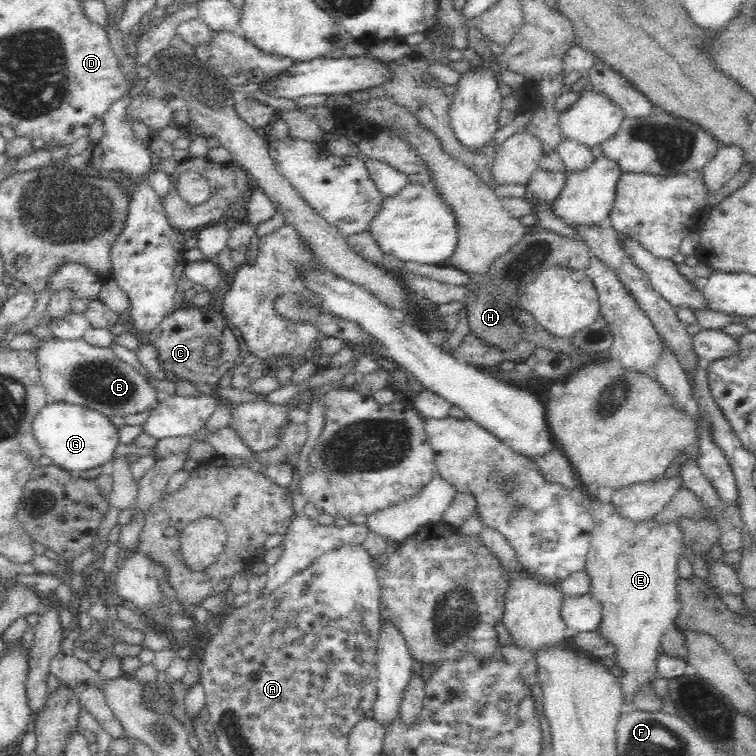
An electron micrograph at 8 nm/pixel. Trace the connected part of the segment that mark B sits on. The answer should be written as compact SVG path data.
M38 338L34 355L40 383L55 402L84 406L108 418L111 415L125 418L159 404L156 389L129 363L118 359L110 347L92 346L83 339Z

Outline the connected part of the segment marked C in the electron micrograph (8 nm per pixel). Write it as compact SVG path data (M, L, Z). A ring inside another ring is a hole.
M207 307L178 308L171 312L148 335L148 345L152 345L158 351L158 363L164 370L167 378L193 382L209 383L211 386L224 376L228 370L240 361L240 348L235 333L226 324L226 316L223 313ZM208 341L218 341L220 352L216 358L208 358L205 355L205 344Z

